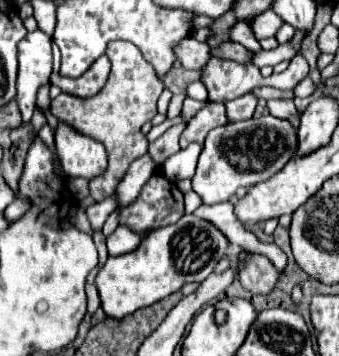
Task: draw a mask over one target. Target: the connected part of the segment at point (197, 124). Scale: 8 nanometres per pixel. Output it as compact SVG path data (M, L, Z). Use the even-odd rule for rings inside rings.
M210 102L208 106L204 106L184 128L182 136L180 136L180 148L186 148L188 144L192 142L198 142L200 146L204 144L206 140L206 134L212 130L212 128L218 128L218 126L224 126L228 124L228 116L226 116L226 108L224 104L216 104L216 102Z

